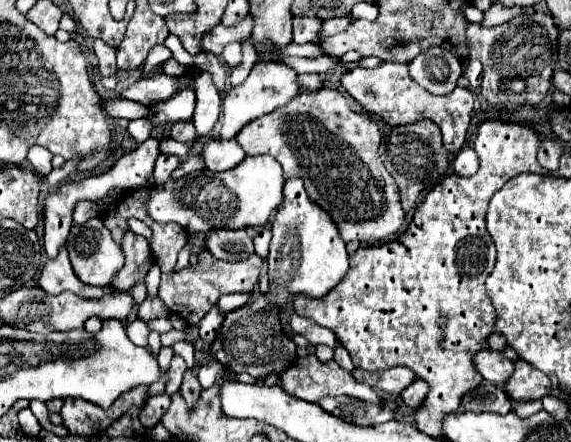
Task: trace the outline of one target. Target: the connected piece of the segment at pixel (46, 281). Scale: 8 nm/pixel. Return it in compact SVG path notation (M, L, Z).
M59 249L59 255L55 259L49 259L43 265L39 285L47 289L47 293L55 295L57 291L71 291L83 299L99 299L103 295L101 287L91 287L79 281L79 277L73 273L67 249Z

